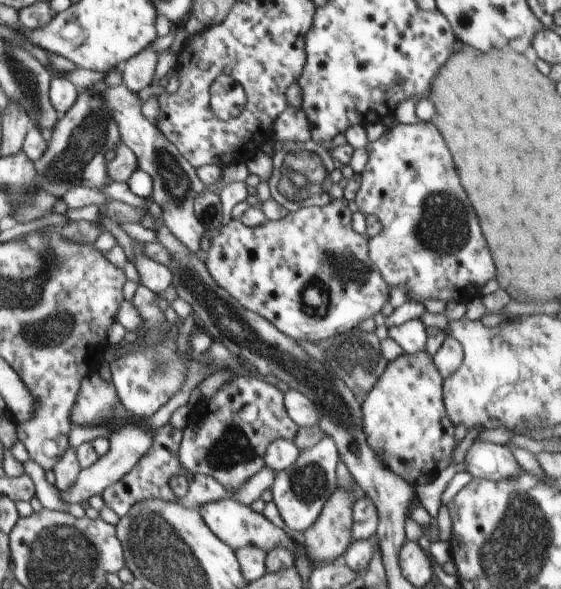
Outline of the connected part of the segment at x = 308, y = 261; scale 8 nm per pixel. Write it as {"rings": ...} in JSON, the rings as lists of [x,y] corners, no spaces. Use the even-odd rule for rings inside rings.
{"rings":[[[341,198],[332,200],[327,204],[317,204],[304,206],[295,212],[288,212],[285,217],[278,220],[268,220],[261,223],[258,227],[248,227],[244,225],[241,220],[230,219],[225,221],[224,224],[212,233],[211,249],[208,253],[203,253],[200,249],[197,252],[198,259],[203,260],[206,264],[207,270],[214,278],[214,281],[218,283],[220,287],[223,287],[230,295],[236,298],[236,301],[240,302],[242,307],[245,307],[250,312],[256,312],[258,315],[265,317],[270,323],[273,323],[282,333],[285,333],[288,337],[295,340],[306,340],[309,342],[324,341],[332,336],[338,334],[345,334],[366,319],[373,317],[375,313],[381,311],[382,306],[388,302],[390,286],[386,283],[386,280],[382,277],[380,270],[377,269],[377,265],[370,259],[369,256],[369,236],[364,234],[360,235],[352,229],[352,210],[348,208],[348,200]]]}

